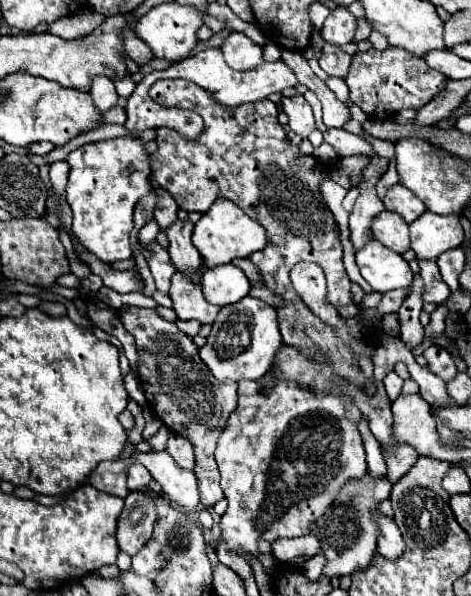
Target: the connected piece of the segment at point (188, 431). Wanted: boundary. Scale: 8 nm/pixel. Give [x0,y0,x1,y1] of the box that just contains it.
[121,308,237,508]

